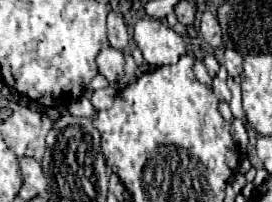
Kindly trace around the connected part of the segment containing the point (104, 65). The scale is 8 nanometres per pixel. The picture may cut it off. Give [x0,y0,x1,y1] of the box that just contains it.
[97,47,125,85]

